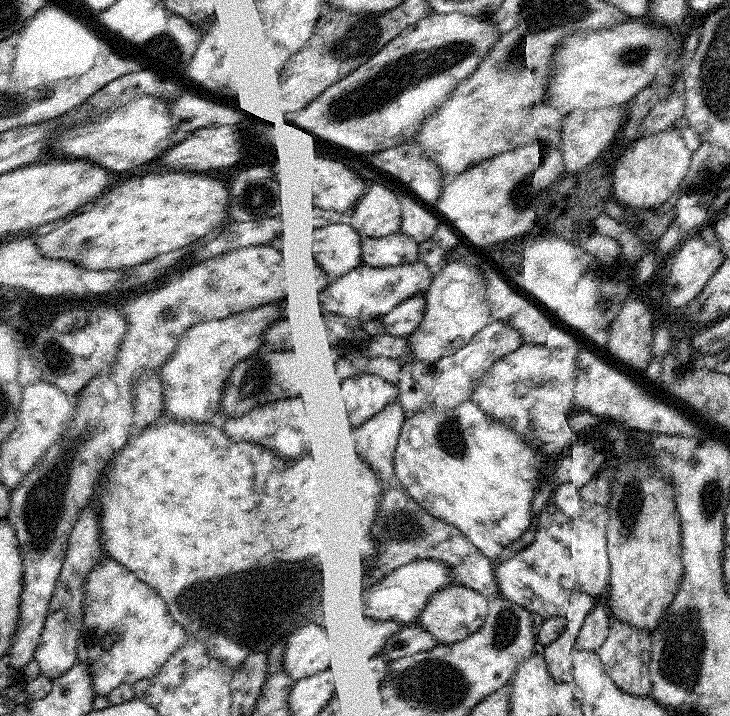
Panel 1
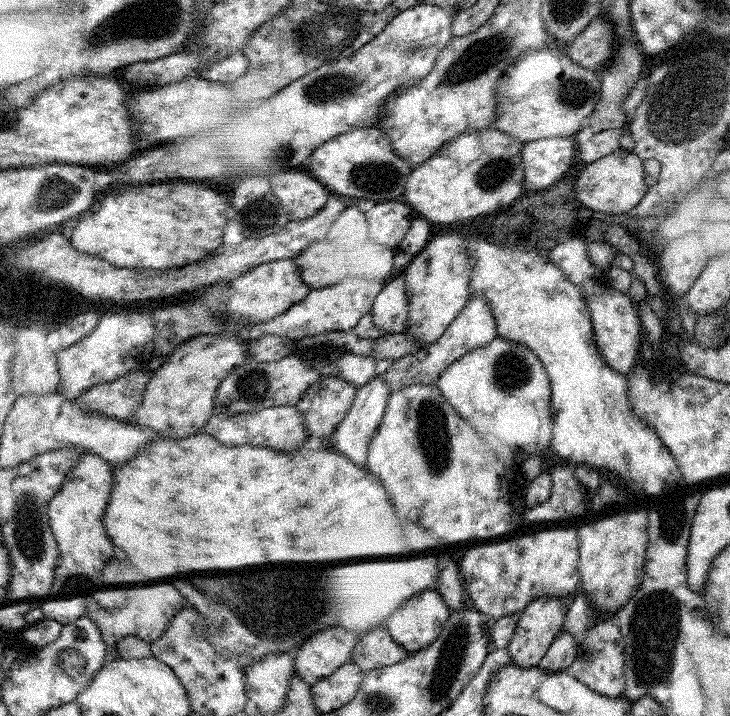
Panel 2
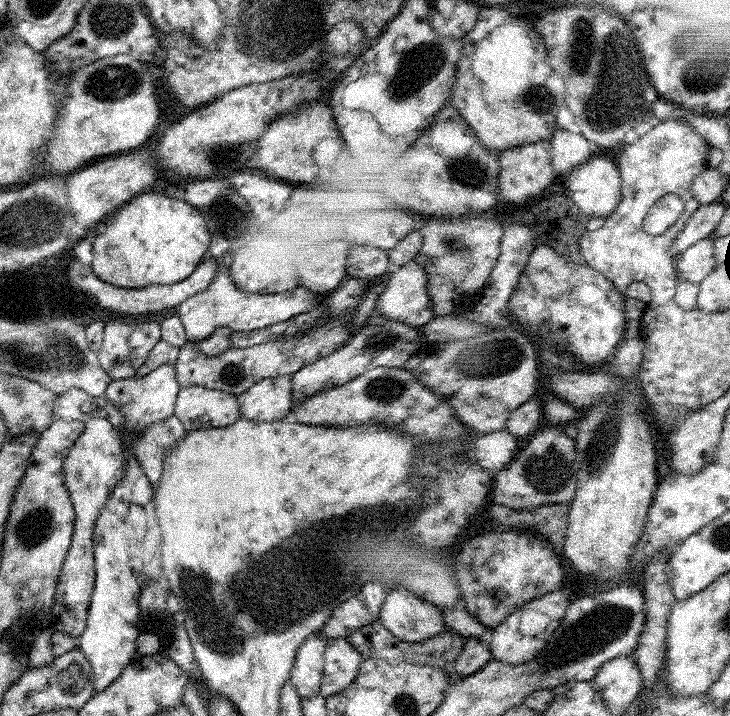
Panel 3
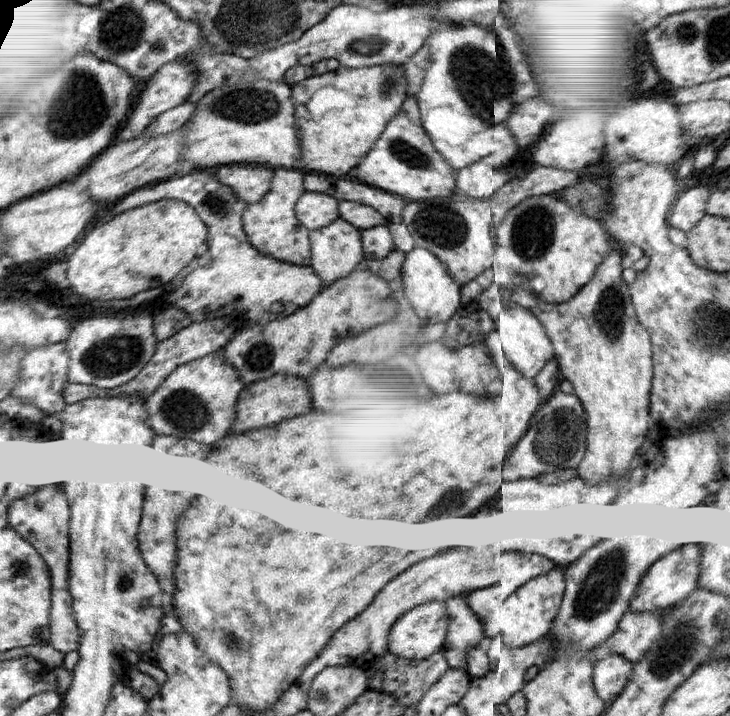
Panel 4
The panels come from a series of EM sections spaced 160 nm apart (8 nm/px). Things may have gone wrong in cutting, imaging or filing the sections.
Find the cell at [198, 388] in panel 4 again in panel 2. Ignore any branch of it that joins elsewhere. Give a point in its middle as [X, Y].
[283, 429]

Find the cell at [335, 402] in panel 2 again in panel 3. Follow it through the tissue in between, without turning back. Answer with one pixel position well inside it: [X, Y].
[272, 400]

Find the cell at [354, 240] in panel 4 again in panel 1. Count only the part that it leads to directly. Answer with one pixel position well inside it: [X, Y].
[336, 249]

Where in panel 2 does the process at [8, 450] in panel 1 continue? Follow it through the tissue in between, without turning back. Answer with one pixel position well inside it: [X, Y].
[35, 426]

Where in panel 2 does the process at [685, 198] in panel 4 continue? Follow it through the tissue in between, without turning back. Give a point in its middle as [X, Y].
[683, 261]

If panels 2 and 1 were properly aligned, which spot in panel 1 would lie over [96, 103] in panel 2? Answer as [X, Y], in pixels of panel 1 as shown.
[121, 102]

